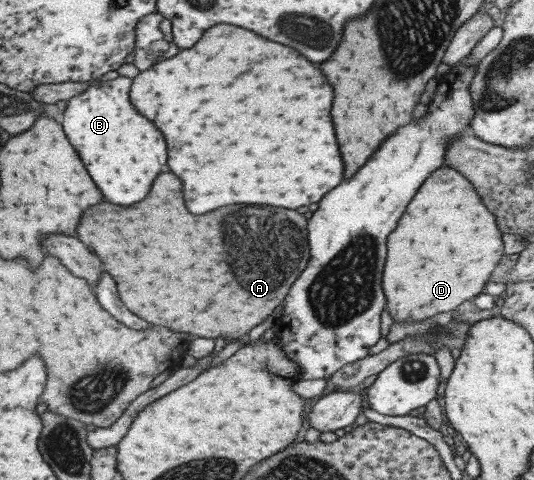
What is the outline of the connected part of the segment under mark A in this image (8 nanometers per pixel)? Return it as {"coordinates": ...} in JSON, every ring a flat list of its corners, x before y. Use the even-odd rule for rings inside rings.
{"coordinates":[[160,173,150,185,150,193,132,207,102,201,86,209,78,221,76,237,100,257,104,271,116,281,120,301,136,317,152,325,172,327,174,331,188,331,196,337,214,340,220,335,238,339,272,313,272,307,284,299,288,287,304,269,309,256,306,219,296,211,264,205,224,205,206,215,190,215,184,209,180,187,182,183,174,173]]}

